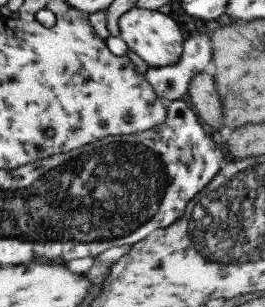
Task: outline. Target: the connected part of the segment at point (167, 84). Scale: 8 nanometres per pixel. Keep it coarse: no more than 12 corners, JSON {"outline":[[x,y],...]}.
{"outline":[[201,23],[173,65],[143,73],[156,98],[186,99],[187,84],[210,67],[210,34]]}

